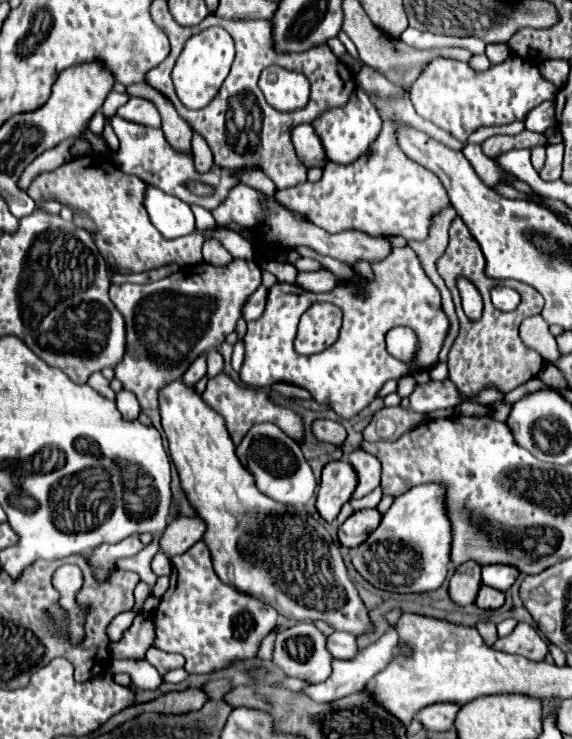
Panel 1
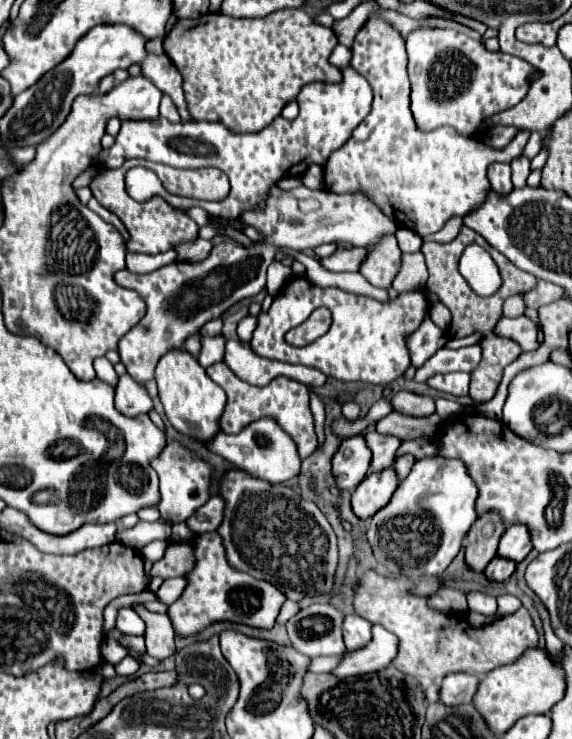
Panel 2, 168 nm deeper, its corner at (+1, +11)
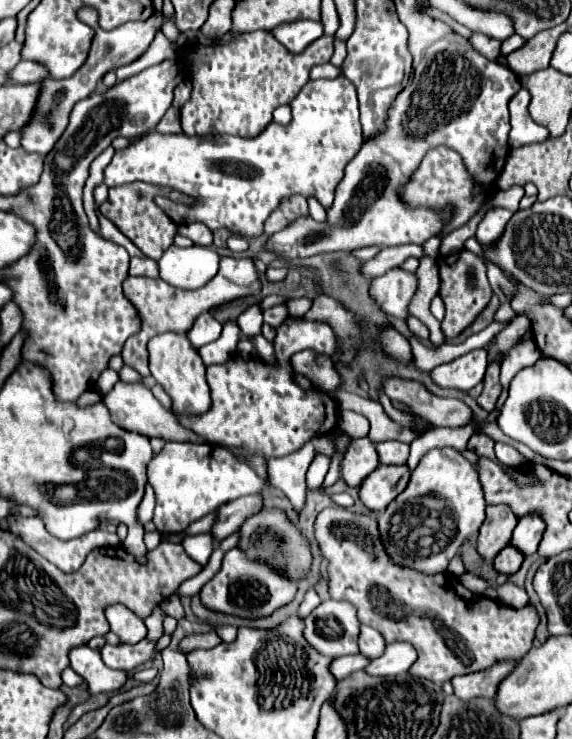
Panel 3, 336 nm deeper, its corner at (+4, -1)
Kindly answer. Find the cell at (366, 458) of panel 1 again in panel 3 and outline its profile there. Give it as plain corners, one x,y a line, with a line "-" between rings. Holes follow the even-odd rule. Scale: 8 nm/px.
388,440
388,442
376,444
376,450
380,454
382,464
406,464
410,454
410,444

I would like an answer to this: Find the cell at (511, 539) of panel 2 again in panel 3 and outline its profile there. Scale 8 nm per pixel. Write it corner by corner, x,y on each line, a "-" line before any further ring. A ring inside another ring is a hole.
522,516
518,520
518,526
514,530
514,536
512,536
512,544
524,554
534,554
540,540
542,540
542,534
544,534
544,520
540,520
540,516

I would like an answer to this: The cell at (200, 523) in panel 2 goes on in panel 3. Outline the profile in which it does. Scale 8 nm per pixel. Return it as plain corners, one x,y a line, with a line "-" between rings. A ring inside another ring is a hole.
260,494
244,496
244,498
238,498
238,500
232,500
230,504
224,504
218,510
218,520
212,528
212,536
218,542
224,540
232,532
236,532
240,528
240,524
244,520
248,520
248,516
254,516
262,508
264,508
264,498

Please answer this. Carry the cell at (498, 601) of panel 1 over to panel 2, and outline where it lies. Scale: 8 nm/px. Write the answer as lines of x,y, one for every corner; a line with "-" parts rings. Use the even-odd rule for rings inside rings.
495,556
495,558
487,564
487,568
485,568
483,574
485,574
489,580
493,580
493,582
505,582
505,580
509,580
509,576
511,576
513,572
515,572
515,562

